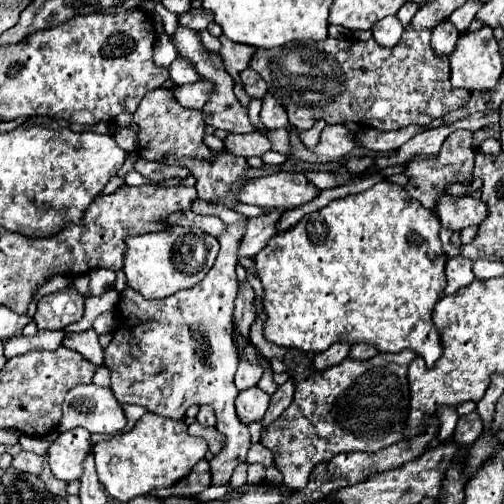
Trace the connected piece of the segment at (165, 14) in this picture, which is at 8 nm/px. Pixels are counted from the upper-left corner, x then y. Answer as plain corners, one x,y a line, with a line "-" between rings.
155,2
155,12
161,16
161,20
163,20
163,24
165,24
165,32
167,32
169,36
173,36
173,32
177,30
177,16
171,14
169,10
165,10
165,8
161,6
161,2

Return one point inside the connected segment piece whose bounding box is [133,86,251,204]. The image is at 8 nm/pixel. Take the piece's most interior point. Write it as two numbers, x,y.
168,133

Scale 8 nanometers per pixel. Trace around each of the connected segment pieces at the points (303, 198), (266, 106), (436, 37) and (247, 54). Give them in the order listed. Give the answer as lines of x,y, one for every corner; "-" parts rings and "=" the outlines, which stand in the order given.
275,172
247,180
247,184
239,190
239,200
285,212
311,202
317,194
319,188
311,184
303,172
=
267,94
265,100
263,100
261,122
263,122
263,126
267,130
275,130
275,128
285,128
287,126
287,112
271,94
=
447,20
443,24
439,24
437,28
433,28
431,34
431,48
437,56
451,56
453,48
459,40
459,32
453,28
453,24
=
223,34
219,36
219,40
221,40
219,54
221,54
221,60
225,64
225,70
231,74
233,80
239,80
239,72
249,66
249,60
255,54
255,48
249,48
245,44
235,44

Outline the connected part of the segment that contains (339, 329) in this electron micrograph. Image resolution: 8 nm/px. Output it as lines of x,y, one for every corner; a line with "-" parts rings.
387,180
303,216
297,226
273,236
255,256
265,290
265,338
277,346
297,348
303,354
323,352
337,342
365,342
373,344
377,352
409,348
431,366
443,354
441,338
431,322
431,310
445,290
447,254
439,230
441,222
433,210
423,208
399,184

